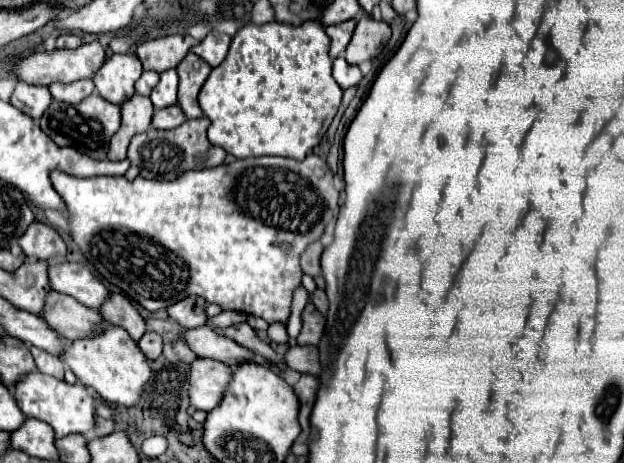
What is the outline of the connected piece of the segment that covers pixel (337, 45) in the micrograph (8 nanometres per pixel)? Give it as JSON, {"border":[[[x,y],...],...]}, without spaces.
{"border":[[[348,20],[348,22],[344,22],[344,24],[334,24],[334,26],[328,26],[328,28],[326,28],[326,34],[328,34],[330,40],[332,40],[332,48],[330,48],[330,56],[332,56],[332,58],[338,58],[338,56],[344,54],[346,46],[350,44],[354,26],[356,26],[356,20]]]}

